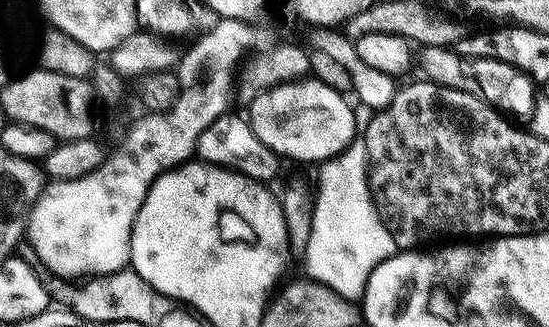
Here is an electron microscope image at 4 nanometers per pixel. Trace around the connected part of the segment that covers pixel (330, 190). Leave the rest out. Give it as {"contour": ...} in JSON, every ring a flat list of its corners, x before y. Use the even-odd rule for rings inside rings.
{"contour":[[354,140,341,154,337,154,328,162,320,163,321,187,315,190,315,201,313,204,313,219,311,220,311,236,307,240,307,248,303,255,305,266,309,269,308,277,315,282,323,282,339,296,350,300,361,300,365,297,365,281,375,272,383,260,392,258,398,253,395,240,391,232,385,227,380,212,368,190,368,164,365,143]]}

